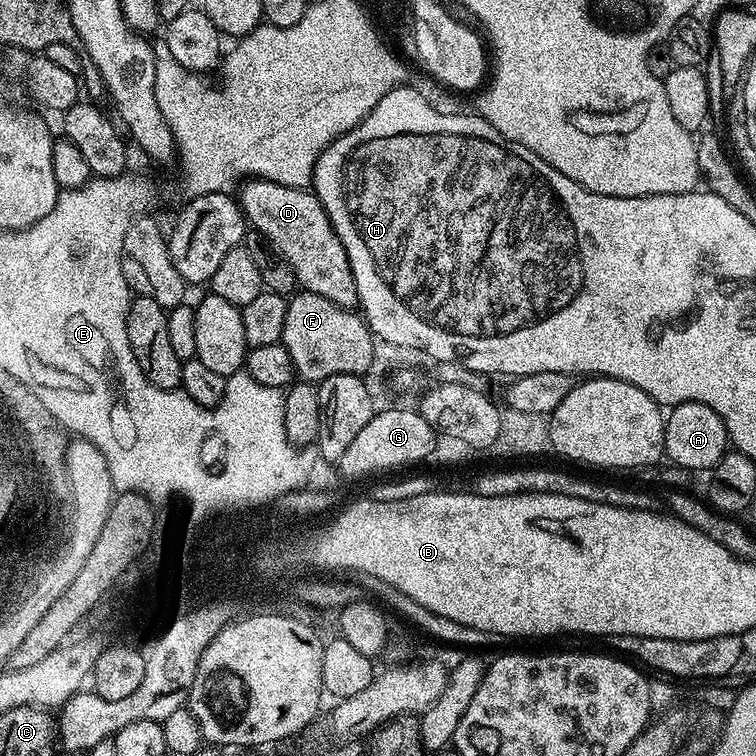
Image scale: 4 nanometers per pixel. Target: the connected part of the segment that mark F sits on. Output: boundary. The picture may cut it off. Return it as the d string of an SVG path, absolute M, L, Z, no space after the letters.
M297 291L288 300L283 341L301 381L319 382L334 374L363 377L371 368L375 339L359 311L343 308L322 294Z

